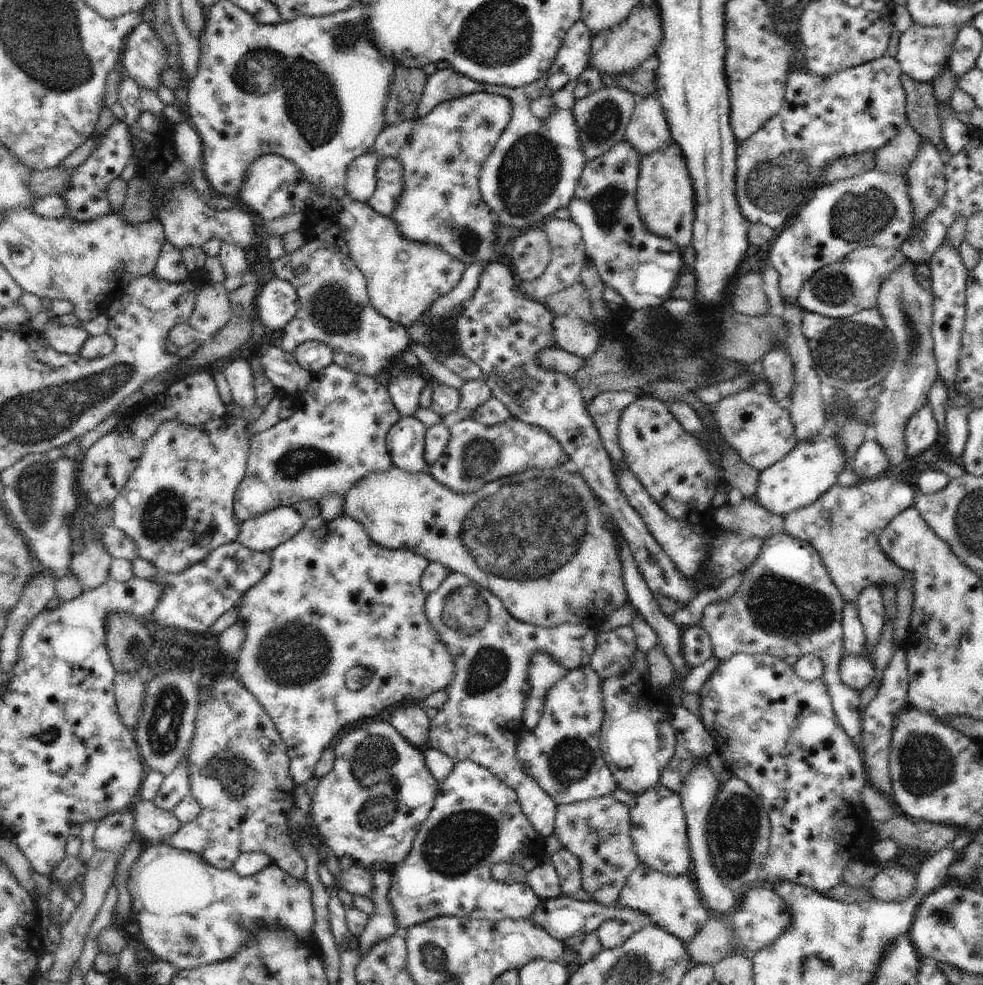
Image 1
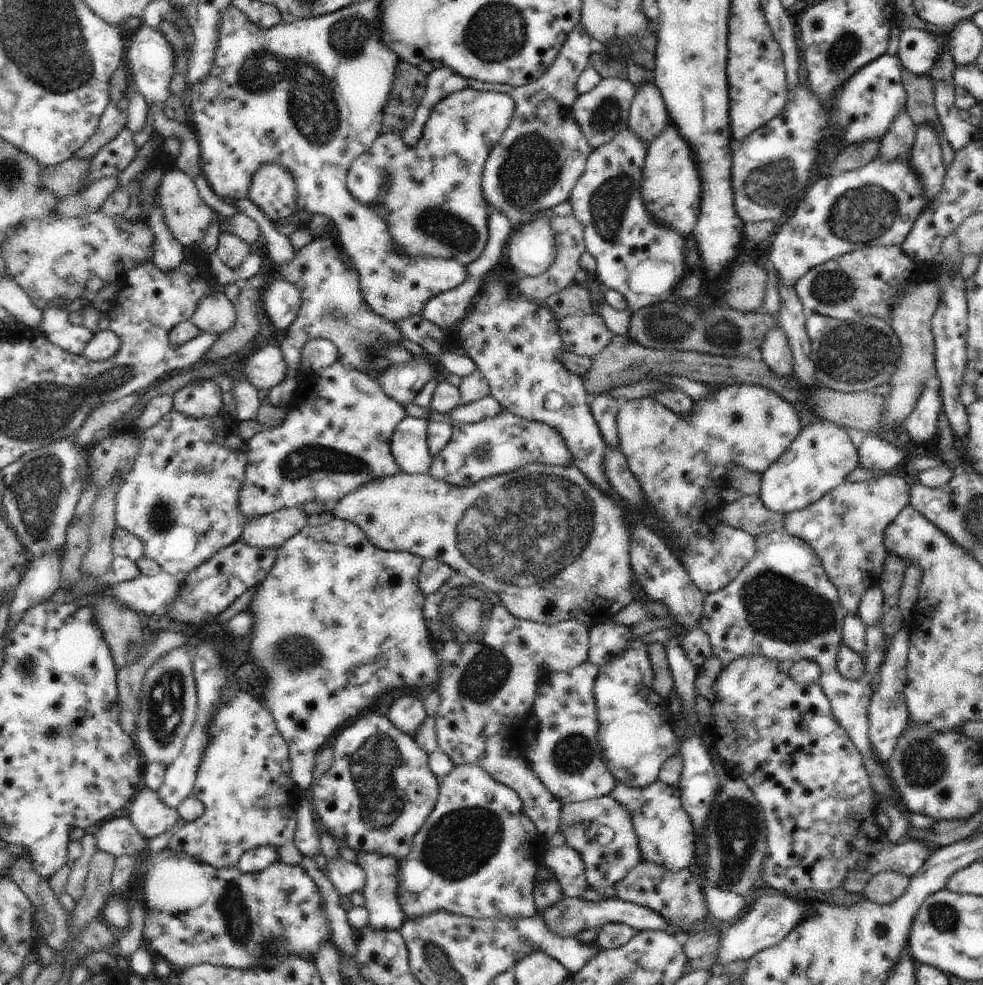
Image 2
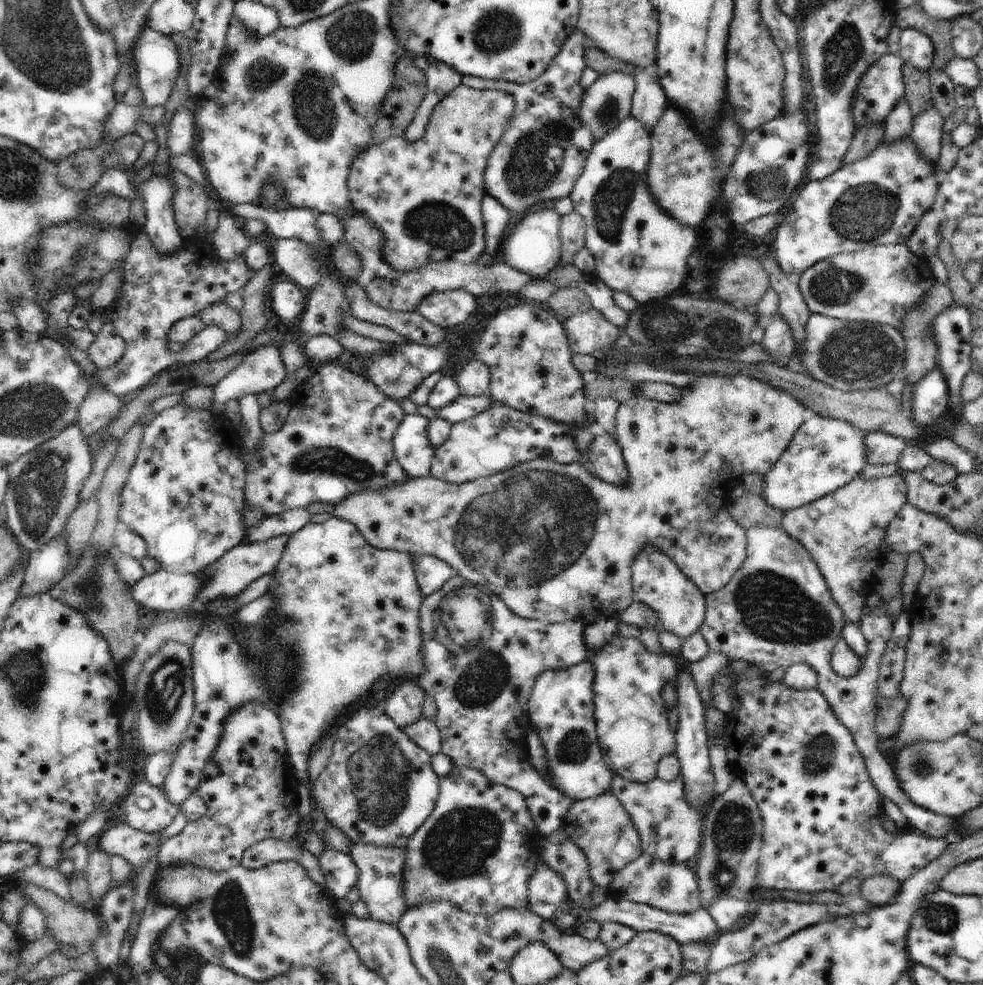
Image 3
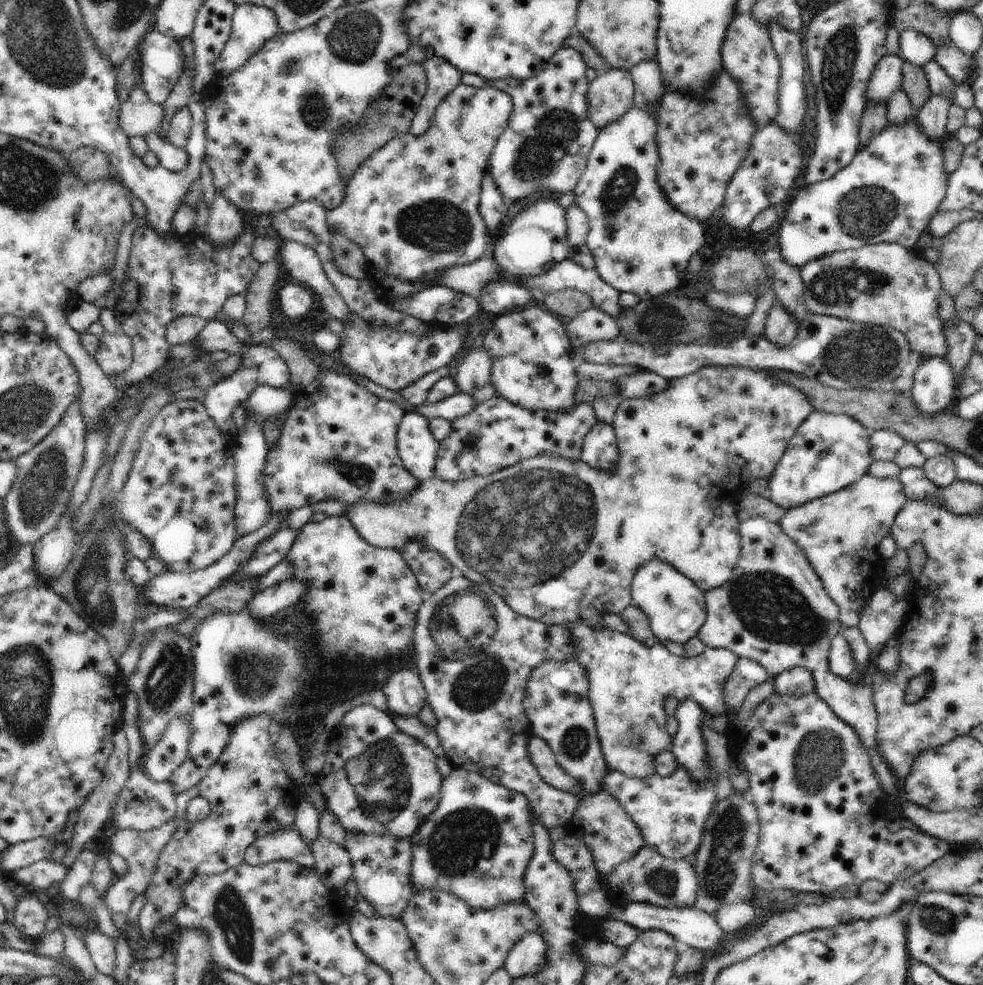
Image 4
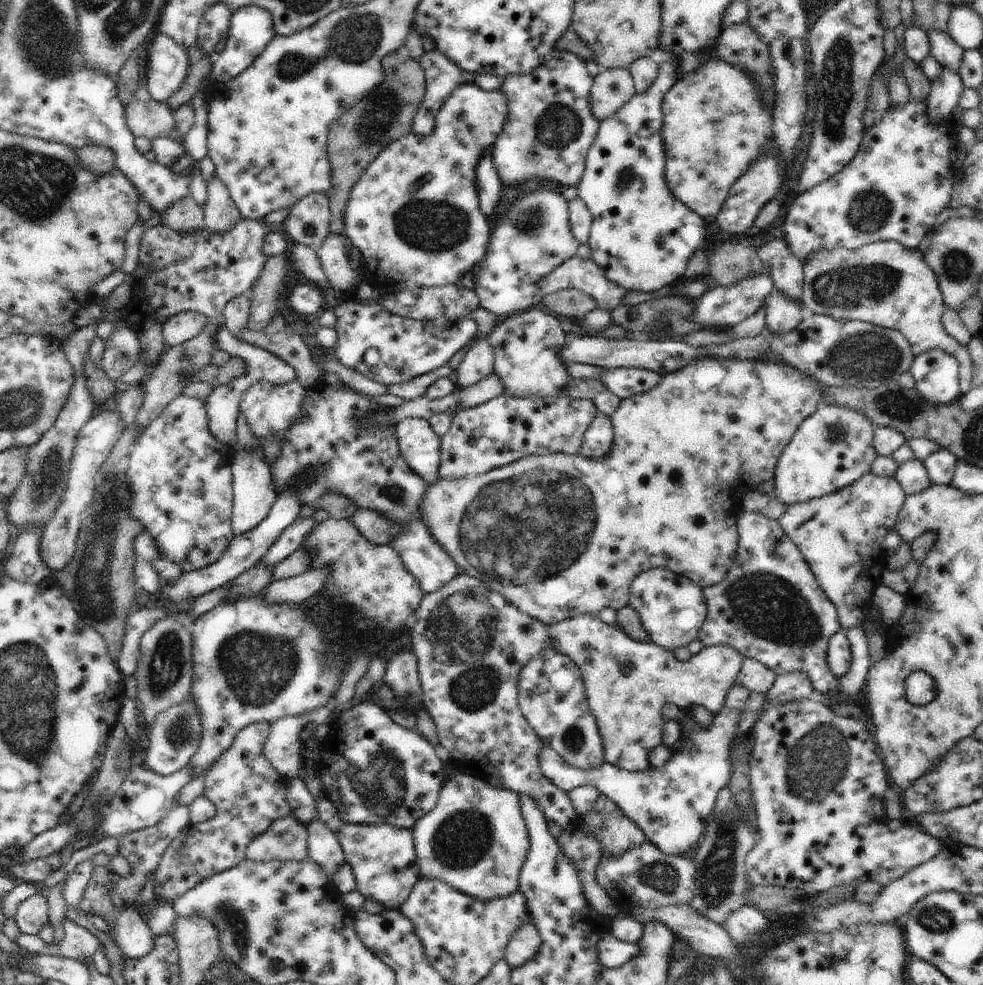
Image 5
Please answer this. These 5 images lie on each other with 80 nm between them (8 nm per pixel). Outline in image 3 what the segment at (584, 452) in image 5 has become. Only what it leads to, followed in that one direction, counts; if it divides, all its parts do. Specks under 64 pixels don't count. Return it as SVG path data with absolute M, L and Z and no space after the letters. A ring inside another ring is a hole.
M594 423L596 429L592 446L588 450L588 470L604 482L614 486L624 486L628 480L628 470L624 464L622 450L616 443L615 437Z

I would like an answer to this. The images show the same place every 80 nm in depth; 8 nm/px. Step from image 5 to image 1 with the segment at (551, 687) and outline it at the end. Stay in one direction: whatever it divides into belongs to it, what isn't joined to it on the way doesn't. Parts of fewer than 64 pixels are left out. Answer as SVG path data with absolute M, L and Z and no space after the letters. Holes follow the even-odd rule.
M591 665L568 671L546 695L538 724L532 730L524 728L518 737L516 756L520 768L535 780L557 805L612 795L617 789L615 778L606 766L600 748L600 729L605 719L605 698L602 689L603 680Z

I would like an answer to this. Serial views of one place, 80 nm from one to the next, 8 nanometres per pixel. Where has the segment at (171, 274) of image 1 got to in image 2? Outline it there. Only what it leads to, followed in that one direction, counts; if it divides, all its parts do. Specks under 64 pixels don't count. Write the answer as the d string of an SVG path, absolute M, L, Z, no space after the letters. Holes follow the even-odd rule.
M157 202L146 221L155 234L152 262L161 271L168 273L176 270L186 258L186 248L177 241L177 238L174 238L166 226L162 209Z

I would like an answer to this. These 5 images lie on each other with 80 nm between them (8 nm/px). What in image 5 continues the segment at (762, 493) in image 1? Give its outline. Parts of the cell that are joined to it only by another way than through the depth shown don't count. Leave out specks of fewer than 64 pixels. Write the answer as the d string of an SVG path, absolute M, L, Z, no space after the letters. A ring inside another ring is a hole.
M818 403L816 410L802 422L782 452L775 468L772 494L790 506L822 498L856 482L871 472L877 457L872 446L874 431L873 424L862 413Z

